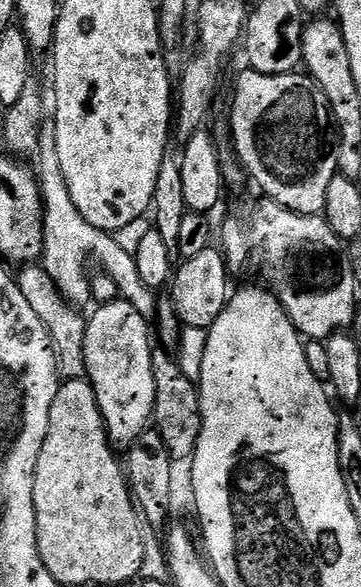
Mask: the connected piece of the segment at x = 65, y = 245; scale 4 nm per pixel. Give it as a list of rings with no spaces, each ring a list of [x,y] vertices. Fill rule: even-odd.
[[[46,118],[42,126],[42,134],[39,135],[39,150],[36,155],[36,170],[40,182],[40,191],[43,198],[43,250],[40,264],[48,272],[53,285],[55,285],[64,298],[74,306],[80,306],[84,296],[91,295],[91,279],[86,274],[86,264],[90,258],[94,258],[103,268],[103,273],[112,278],[118,286],[121,299],[130,302],[132,306],[145,319],[151,319],[157,310],[158,299],[155,289],[146,286],[138,275],[138,268],[134,255],[143,236],[152,230],[147,217],[134,219],[129,225],[117,232],[111,233],[98,230],[91,226],[81,211],[73,202],[69,188],[66,186],[65,175],[62,174],[62,166],[57,150],[57,126],[55,119]],[[117,246],[126,254],[116,254]]]

